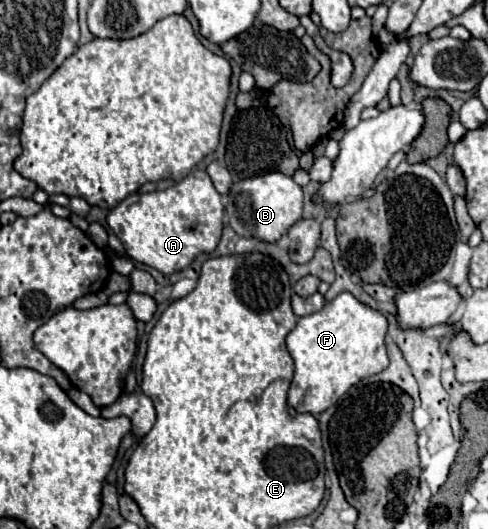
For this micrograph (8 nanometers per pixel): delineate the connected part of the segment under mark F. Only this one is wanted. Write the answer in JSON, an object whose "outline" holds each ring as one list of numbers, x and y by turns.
{"outline":[[341,293,337,299,327,303,319,313,301,317,297,321,297,327,287,335,287,349,295,361,295,377,289,387,287,405,299,413,311,413,311,415,323,413,351,385,387,369,389,359,385,353,385,335,387,335,387,319,379,311,359,303,351,293]]}

